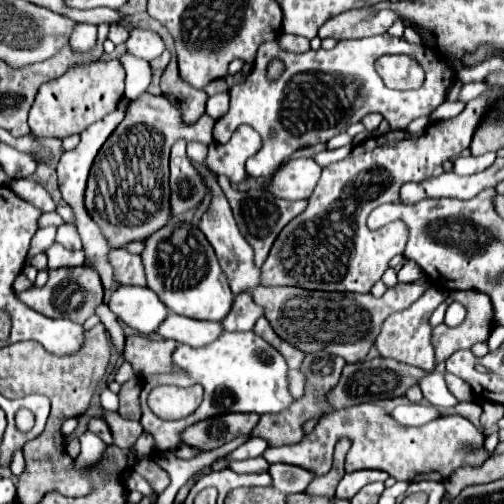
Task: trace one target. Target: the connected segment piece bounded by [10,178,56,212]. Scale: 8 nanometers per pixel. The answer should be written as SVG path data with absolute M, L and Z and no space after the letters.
M18 178L18 180L12 180L10 182L10 188L22 196L22 200L34 204L36 208L40 208L42 212L52 212L56 210L56 202L50 198L50 194L34 180L28 180L28 178Z

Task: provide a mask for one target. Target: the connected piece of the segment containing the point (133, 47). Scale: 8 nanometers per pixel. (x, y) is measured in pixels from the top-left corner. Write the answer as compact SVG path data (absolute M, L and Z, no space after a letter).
M132 30L128 38L128 52L142 60L154 60L164 52L164 42L150 30Z

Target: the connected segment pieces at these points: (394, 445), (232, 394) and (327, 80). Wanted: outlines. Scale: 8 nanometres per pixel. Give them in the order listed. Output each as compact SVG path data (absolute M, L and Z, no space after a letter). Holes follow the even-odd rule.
M358 404L332 414L326 414L318 420L314 432L304 436L300 444L268 448L266 462L286 462L294 466L302 466L306 470L326 474L332 466L334 446L340 438L348 438L352 442L345 460L345 471L353 472L361 469L376 469L388 472L396 480L414 482L414 480L436 480L442 482L450 478L450 474L464 466L482 466L494 454L484 448L484 432L478 430L464 416L440 416L430 424L420 428L400 426L394 418L384 412L376 404Z
M224 332L214 344L208 344L204 348L192 348L192 346L178 346L174 352L174 362L182 366L186 374L158 374L150 376L144 382L140 404L142 404L142 426L146 432L150 432L156 440L156 448L160 452L170 450L176 446L176 434L180 434L186 426L206 420L210 416L228 414L228 412L256 412L256 414L276 414L288 408L294 398L290 396L288 386L288 364L282 358L282 354L266 344L258 334L254 332ZM200 382L204 386L204 400L198 406L194 414L190 414L184 420L178 422L166 422L152 414L152 410L146 404L146 396L154 386L160 384L174 384L174 386L192 386Z
M382 34L382 36L372 36L372 38L362 38L362 40L340 40L332 50L308 50L308 52L290 52L290 50L284 50L280 48L278 44L278 38L274 40L268 40L266 44L262 44L258 48L258 54L256 54L256 66L252 68L252 72L248 74L246 82L244 84L238 84L234 88L230 88L230 110L226 116L218 118L216 120L216 126L214 126L214 140L224 144L230 140L230 136L234 134L234 130L240 126L240 124L248 124L252 126L260 136L262 136L262 148L260 152L256 152L252 158L248 158L246 162L246 172L248 176L254 176L254 178L266 178L266 180L272 180L274 174L280 170L280 166L284 164L286 156L292 156L296 150L302 150L302 148L308 148L308 146L314 146L318 142L326 144L332 136L344 132L350 124L350 116L358 110L358 120L362 120L366 114L370 112L380 112L388 124L394 128L394 130L406 130L406 126L414 120L414 118L420 118L420 116L428 116L436 106L440 106L444 100L446 100L446 92L450 88L454 80L454 70L450 70L442 58L440 58L440 52L434 50L434 48L428 48L428 46L416 46L416 44L408 44L404 38L390 38L388 34ZM388 52L400 52L400 54L406 54L410 58L414 58L426 72L426 80L422 84L422 88L414 90L414 92L398 92L398 90L390 90L384 86L382 78L376 76L376 70L374 70L374 60L380 58L382 54L388 54ZM278 56L284 64L286 64L286 70L284 74L276 80L276 82L268 82L266 78L266 66L268 66L268 60ZM270 130L276 130L276 136L270 138Z

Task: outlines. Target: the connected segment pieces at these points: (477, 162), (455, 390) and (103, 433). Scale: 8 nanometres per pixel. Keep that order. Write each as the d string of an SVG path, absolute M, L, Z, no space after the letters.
M486 152L482 156L458 156L454 160L452 172L458 174L458 176L468 176L468 174L482 172L482 170L486 170L488 166L492 165L496 157L497 155L494 152Z
M446 371L444 377L446 384L448 384L448 390L450 390L460 402L470 402L470 400L474 398L472 388L470 388L466 382L462 382L458 376L454 376L454 374Z
M94 418L90 420L90 426L88 426L92 432L96 432L106 444L112 444L112 432L110 432L110 426L106 424L106 420L102 418Z

